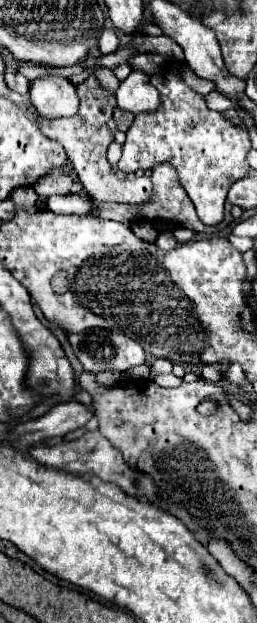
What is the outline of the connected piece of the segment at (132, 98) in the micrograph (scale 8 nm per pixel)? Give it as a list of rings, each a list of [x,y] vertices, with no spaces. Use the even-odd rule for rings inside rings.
[[[131,71],[131,75],[121,81],[121,87],[117,89],[117,105],[119,109],[133,115],[153,113],[161,107],[161,95],[149,83],[149,77],[145,73]]]

